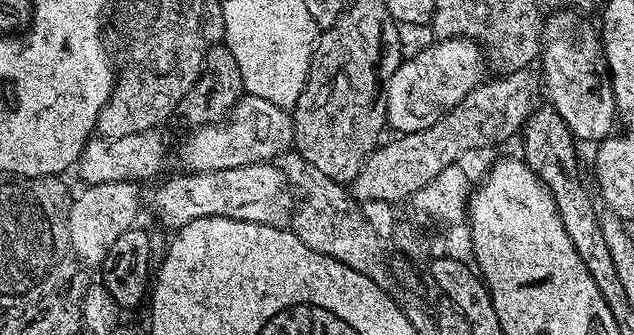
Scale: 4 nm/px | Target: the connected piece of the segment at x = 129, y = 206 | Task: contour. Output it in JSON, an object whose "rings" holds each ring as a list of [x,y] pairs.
{"rings":[[[129,180],[110,181],[93,187],[85,186],[84,192],[72,200],[68,208],[68,243],[71,254],[85,268],[96,269],[104,262],[110,245],[122,237],[122,233],[133,230],[136,214],[140,211],[140,191],[135,182]]]}

